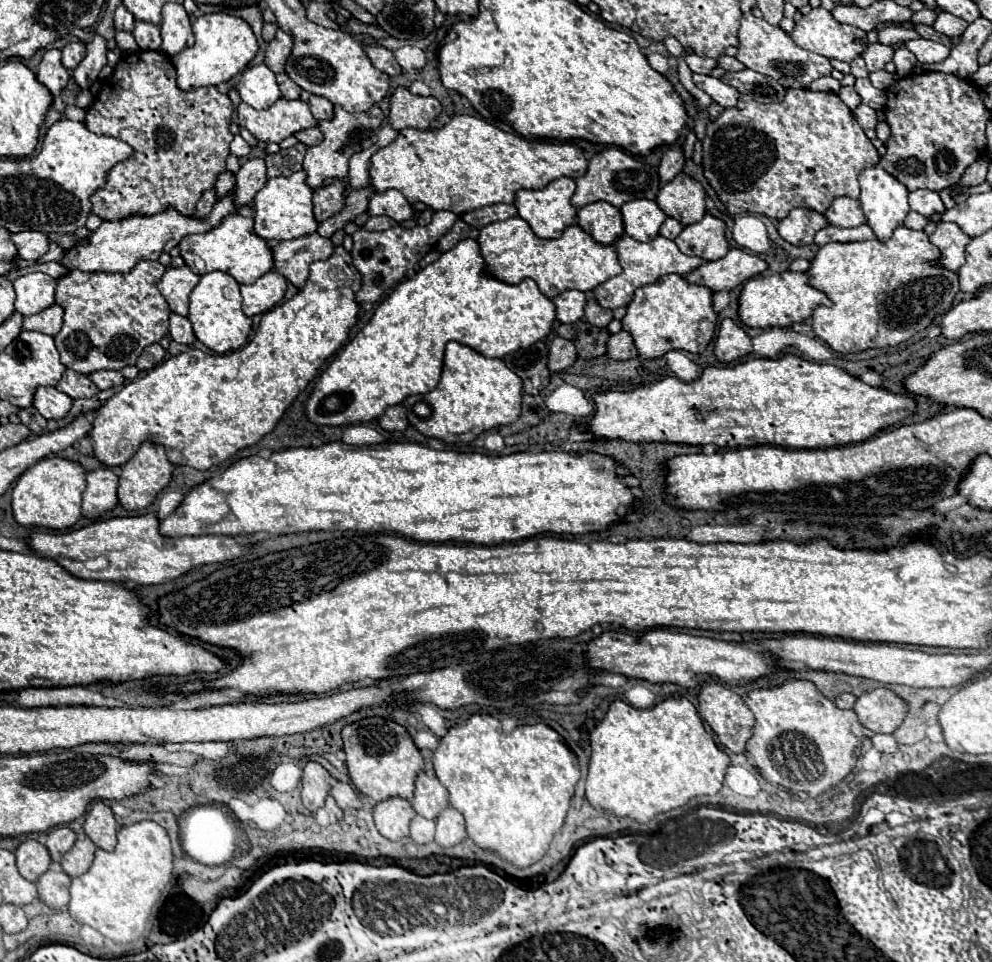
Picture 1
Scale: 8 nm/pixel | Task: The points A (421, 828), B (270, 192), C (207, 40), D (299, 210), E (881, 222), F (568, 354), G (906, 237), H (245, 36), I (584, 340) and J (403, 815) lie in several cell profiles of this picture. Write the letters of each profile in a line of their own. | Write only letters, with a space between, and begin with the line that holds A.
A
B D
C H
E
F
G
I
J

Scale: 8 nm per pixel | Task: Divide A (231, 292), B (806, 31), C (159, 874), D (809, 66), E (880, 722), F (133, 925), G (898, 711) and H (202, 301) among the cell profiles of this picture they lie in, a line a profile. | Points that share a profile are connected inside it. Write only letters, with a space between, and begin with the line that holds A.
A H
B
C F
D
E G

